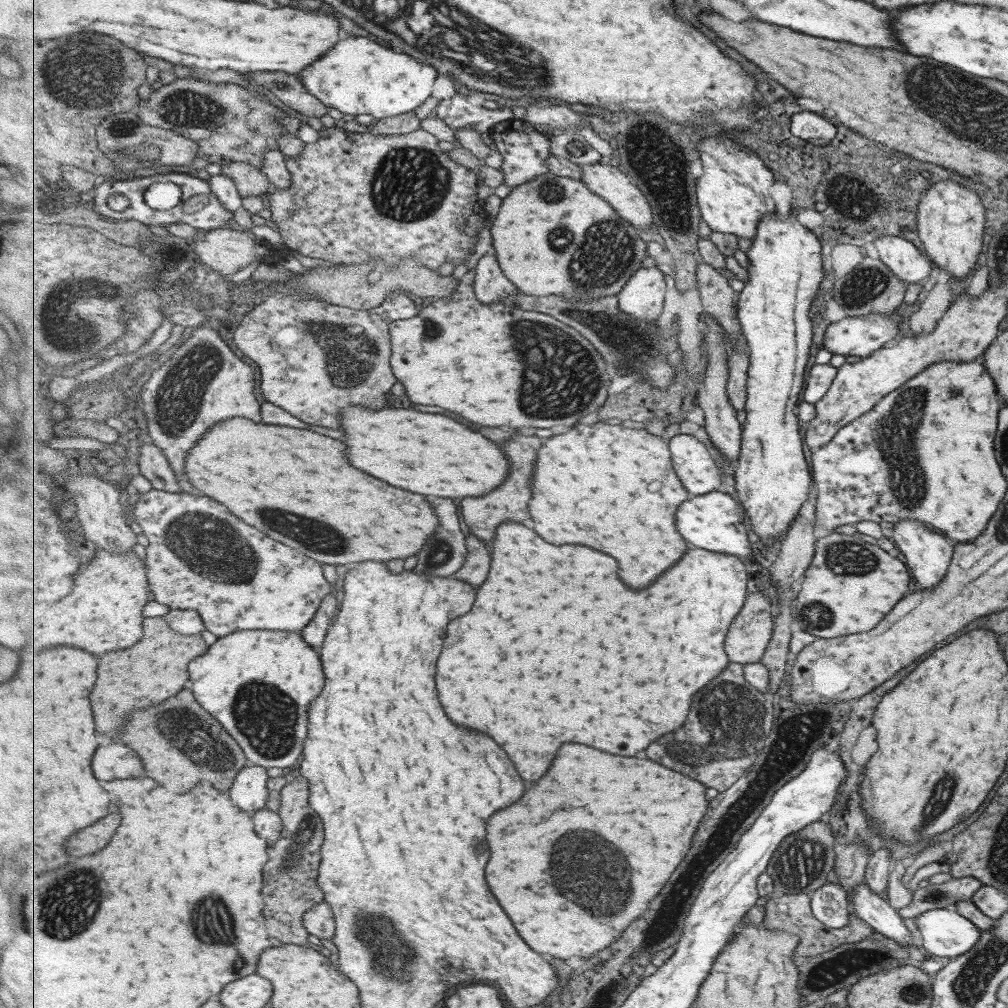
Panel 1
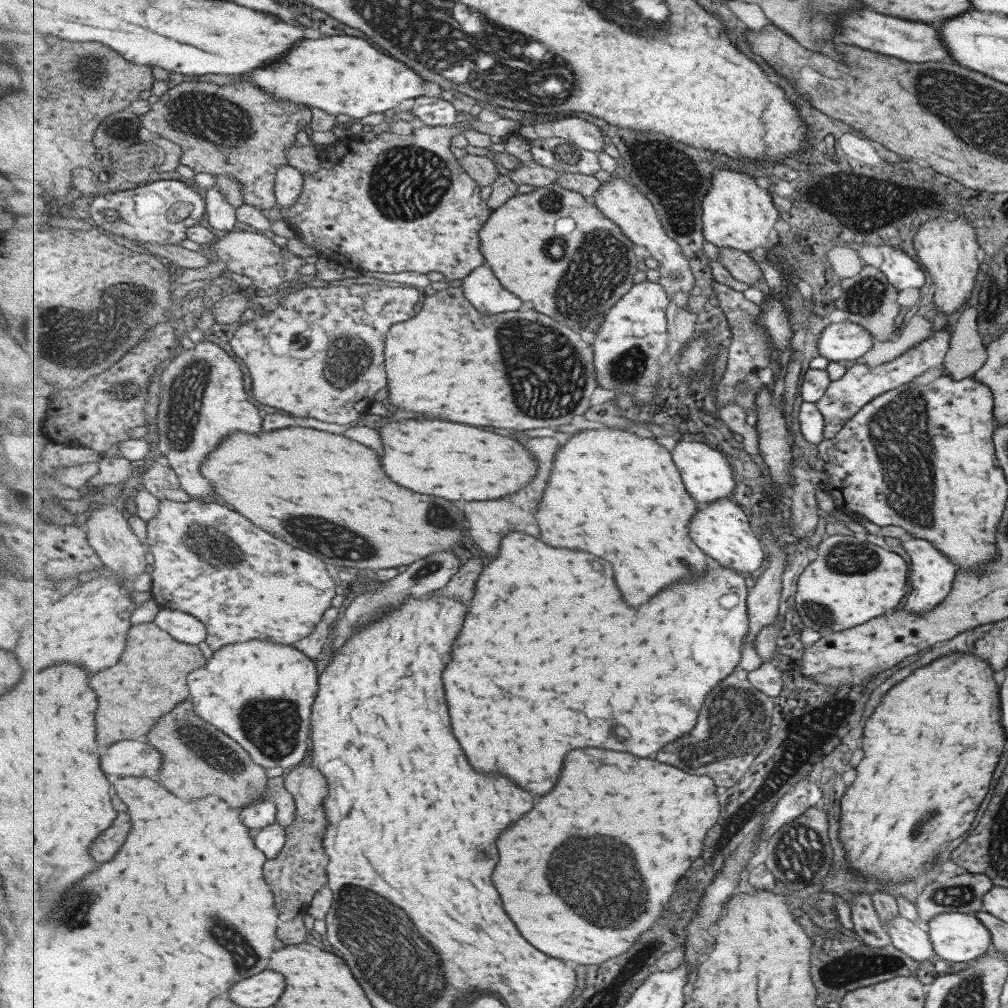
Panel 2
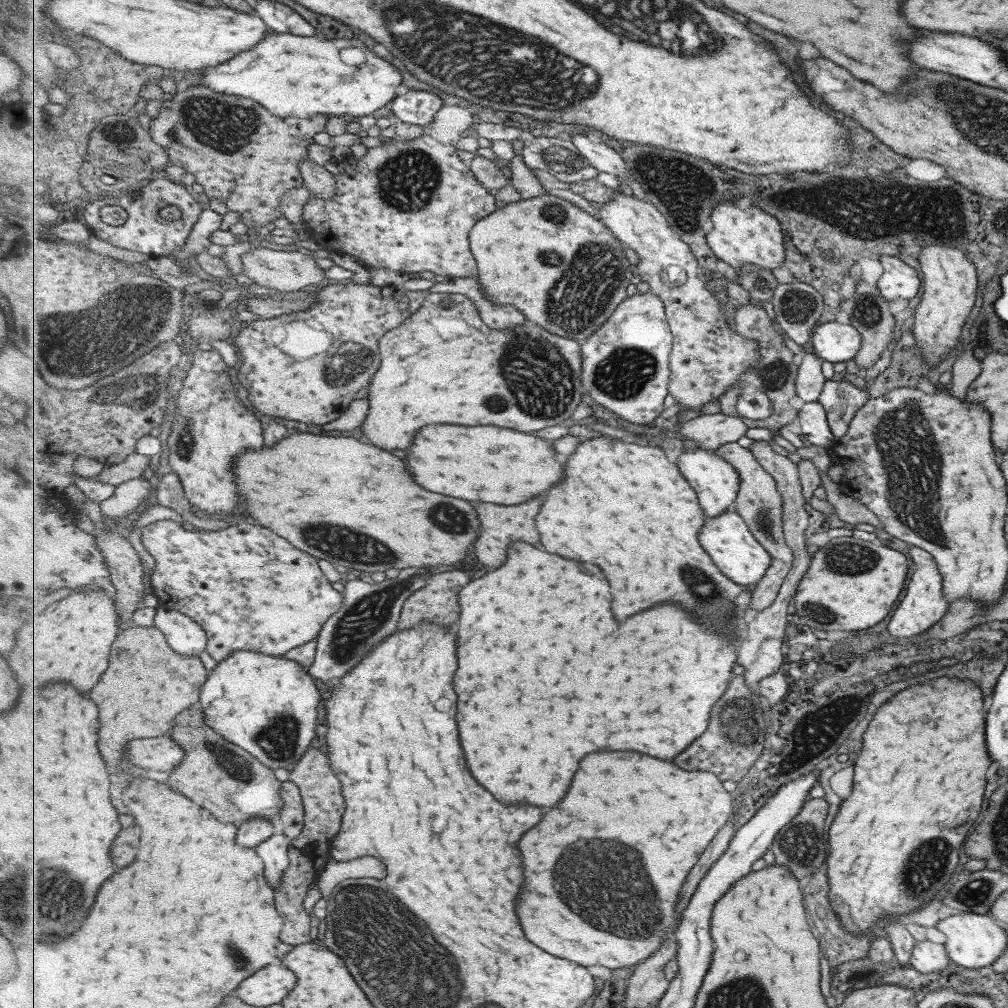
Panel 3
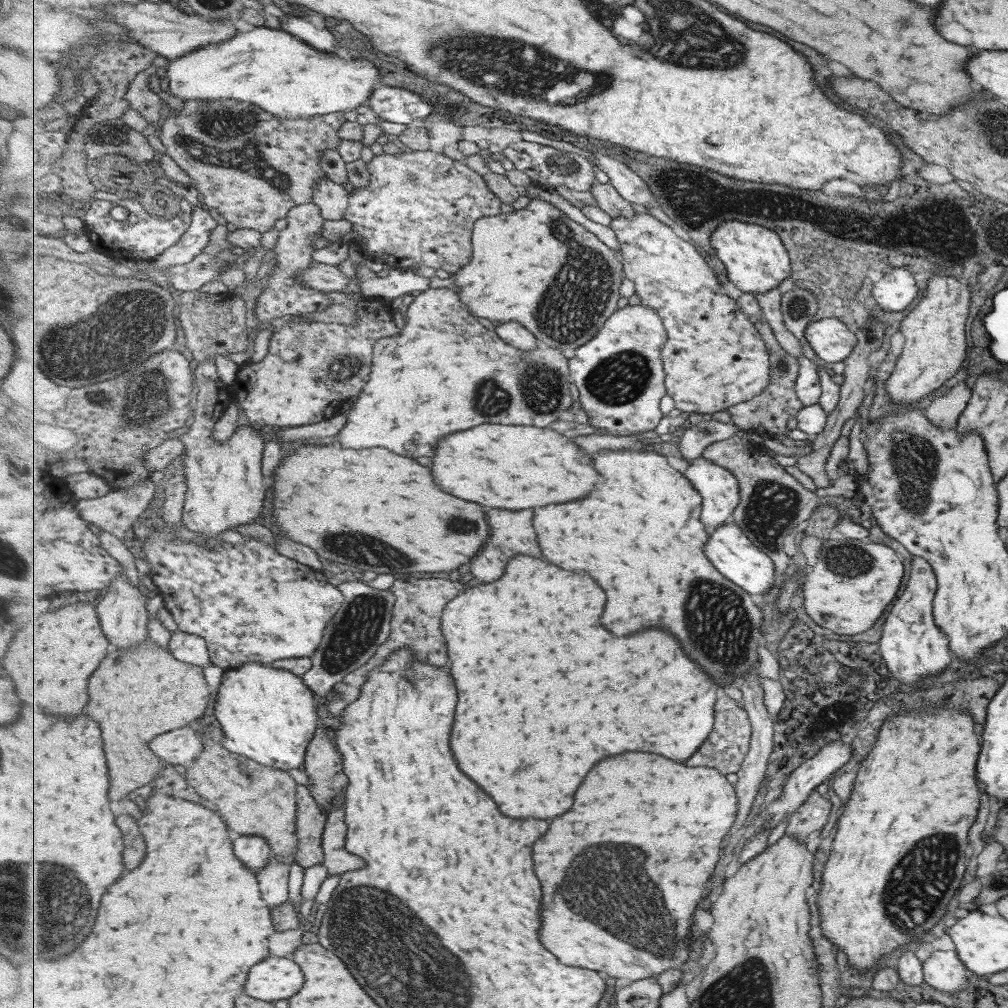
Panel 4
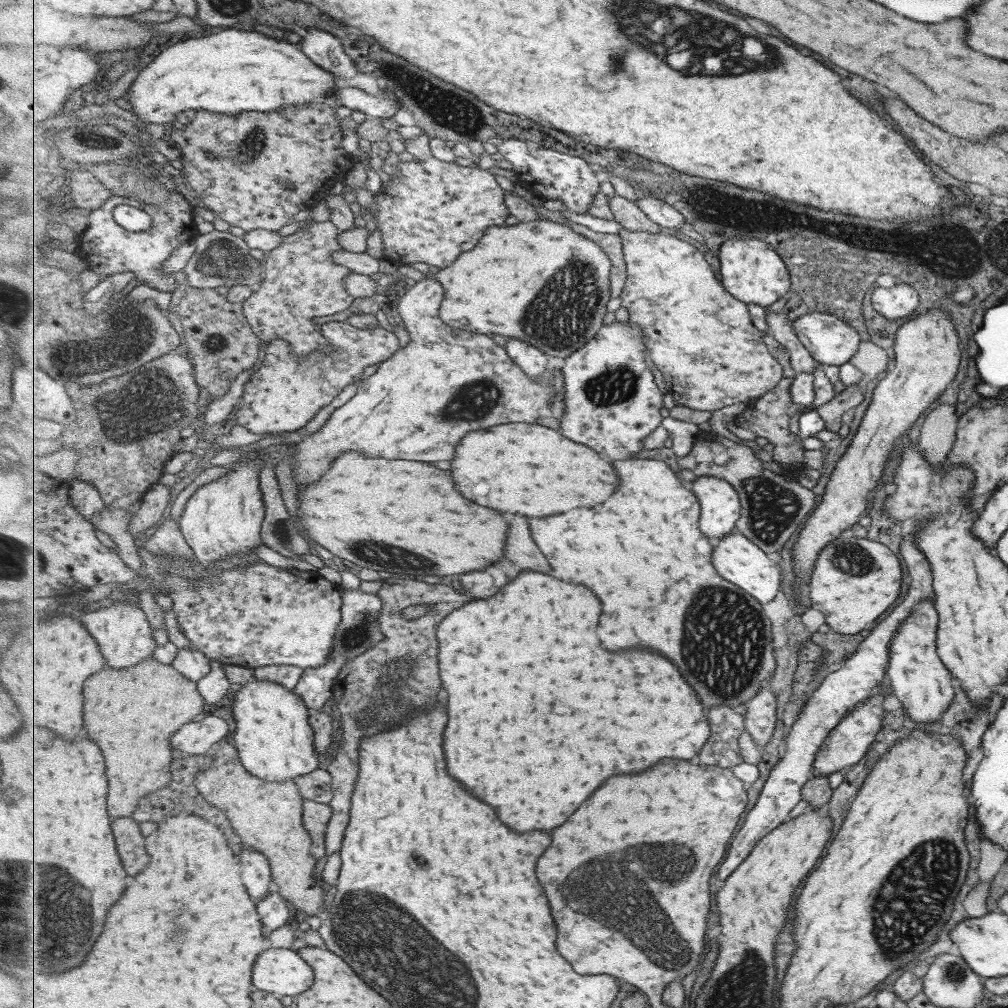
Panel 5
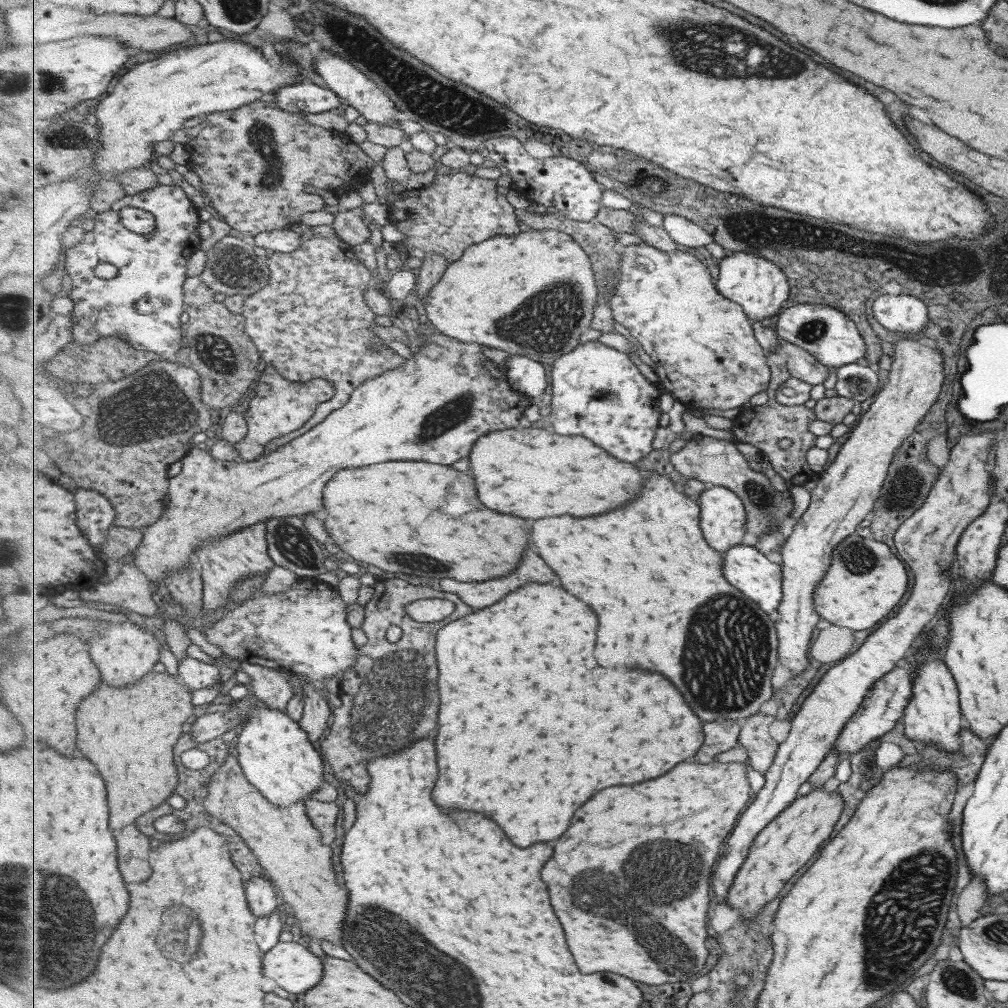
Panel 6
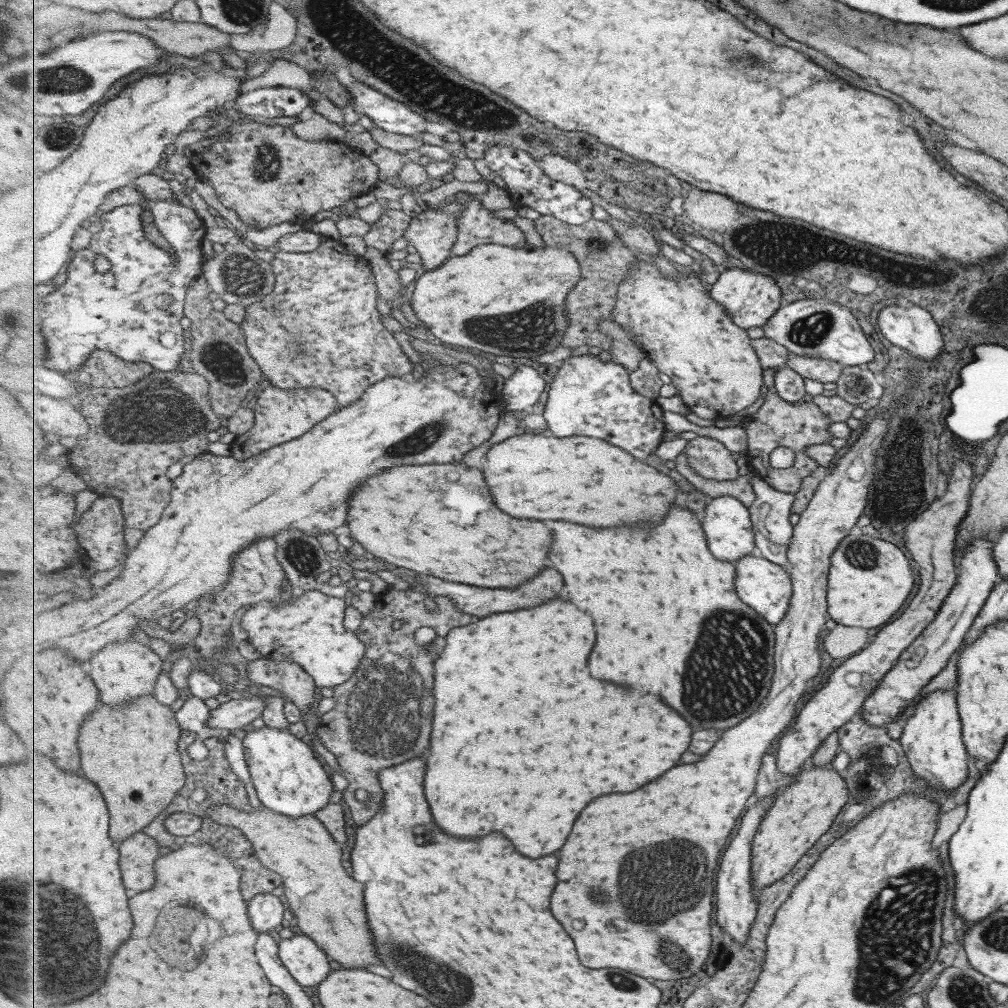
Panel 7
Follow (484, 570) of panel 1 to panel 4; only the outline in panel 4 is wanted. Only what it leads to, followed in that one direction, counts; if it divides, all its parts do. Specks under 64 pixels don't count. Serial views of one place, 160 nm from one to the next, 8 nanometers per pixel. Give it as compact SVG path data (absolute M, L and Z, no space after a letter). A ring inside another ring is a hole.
M397 578L391 592L396 596L396 603L393 606L392 633L390 637L378 648L377 654L367 662L365 666L358 668L355 672L348 674L343 681L335 685L334 693L341 694L339 700L330 703L329 708L339 720L346 715L348 704L359 700L362 694L362 686L370 678L370 672L386 663L395 651L403 647L409 647L416 652L416 657L424 663L433 666L451 666L451 660L447 656L447 644L443 636L443 615L446 606L461 592L465 592L465 584L443 580L443 578Z

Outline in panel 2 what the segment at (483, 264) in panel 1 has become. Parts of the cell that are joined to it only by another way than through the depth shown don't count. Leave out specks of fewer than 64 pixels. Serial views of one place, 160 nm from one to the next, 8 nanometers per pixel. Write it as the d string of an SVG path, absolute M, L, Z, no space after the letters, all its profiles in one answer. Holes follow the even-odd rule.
M489 266L476 268L462 281L466 297L483 314L499 314L509 310L519 310L522 298L505 290L497 276L493 276Z

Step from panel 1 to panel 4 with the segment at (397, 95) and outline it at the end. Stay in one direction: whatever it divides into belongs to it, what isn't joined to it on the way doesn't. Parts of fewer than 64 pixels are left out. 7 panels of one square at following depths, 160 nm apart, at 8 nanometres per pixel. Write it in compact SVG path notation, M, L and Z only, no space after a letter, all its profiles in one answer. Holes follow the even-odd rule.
M253 28L251 31L238 32L233 40L231 38L220 44L208 44L193 54L187 54L179 60L169 61L161 74L169 80L169 93L181 98L183 101L201 99L209 100L243 100L260 106L263 110L280 117L281 119L297 119L313 117L315 115L330 115L335 112L357 110L363 104L369 105L370 98L375 90L375 84L381 82L379 68L363 58L347 62L337 54L325 54L315 50L313 46L305 44L297 36L271 30L271 28Z

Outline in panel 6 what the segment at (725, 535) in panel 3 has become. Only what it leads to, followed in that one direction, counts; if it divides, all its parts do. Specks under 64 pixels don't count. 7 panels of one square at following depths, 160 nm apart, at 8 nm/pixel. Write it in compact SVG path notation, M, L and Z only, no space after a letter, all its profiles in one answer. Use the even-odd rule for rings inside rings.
M738 544L723 554L725 556L724 572L727 580L735 588L744 592L751 600L769 614L775 612L783 603L784 598L784 570L782 565L771 562L769 556L755 546Z

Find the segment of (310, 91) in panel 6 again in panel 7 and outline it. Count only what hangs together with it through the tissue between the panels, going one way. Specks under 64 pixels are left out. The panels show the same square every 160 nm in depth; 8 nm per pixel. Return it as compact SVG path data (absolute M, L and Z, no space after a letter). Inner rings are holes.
M278 86L258 88L243 93L230 108L252 117L277 118L278 116L299 116L313 106L313 98L297 88Z

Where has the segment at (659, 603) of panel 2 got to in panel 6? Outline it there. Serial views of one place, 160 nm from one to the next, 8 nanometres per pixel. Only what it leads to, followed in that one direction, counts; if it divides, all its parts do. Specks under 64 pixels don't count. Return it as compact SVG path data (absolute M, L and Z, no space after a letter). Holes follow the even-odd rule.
M525 584L519 588L519 592L511 592L511 596L503 598L495 608L479 610L471 616L458 618L446 623L438 632L436 643L439 668L439 690L443 696L441 704L441 728L437 736L437 748L439 748L439 782L435 790L435 802L439 806L449 810L475 810L483 812L495 822L499 822L505 832L519 844L521 848L527 848L535 842L549 842L559 838L567 832L571 826L571 818L575 812L591 800L599 790L619 784L639 784L643 780L653 780L663 774L667 774L671 768L675 768L679 762L685 762L693 758L699 748L705 742L705 731L701 718L691 710L679 688L669 682L659 672L641 672L641 670L615 670L615 668L603 668L595 660L595 642L597 642L597 626L599 618L595 616L593 608L579 600L577 596L569 594L561 586L553 584Z

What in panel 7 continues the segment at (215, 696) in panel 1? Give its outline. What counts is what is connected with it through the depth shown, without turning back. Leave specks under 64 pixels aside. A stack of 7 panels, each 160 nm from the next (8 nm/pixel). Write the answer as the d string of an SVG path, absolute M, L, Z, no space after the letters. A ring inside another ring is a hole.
M267 725L252 728L243 739L243 752L258 799L270 810L298 819L316 816L327 804L331 804L336 789L327 770L317 760L311 746L288 729Z

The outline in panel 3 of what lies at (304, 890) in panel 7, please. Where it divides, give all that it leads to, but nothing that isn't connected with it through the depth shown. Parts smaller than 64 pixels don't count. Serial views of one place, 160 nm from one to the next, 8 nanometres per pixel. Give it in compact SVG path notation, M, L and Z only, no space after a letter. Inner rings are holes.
M194 707L179 715L179 724L171 730L171 738L183 747L184 759L179 768L173 770L168 784L183 792L187 798L203 804L203 808L211 808L215 816L223 816L223 820L233 818L239 826L249 823L251 819L271 819L279 828L279 817L283 814L282 785L272 768L263 764L248 750L233 744L221 736L207 723L204 711Z

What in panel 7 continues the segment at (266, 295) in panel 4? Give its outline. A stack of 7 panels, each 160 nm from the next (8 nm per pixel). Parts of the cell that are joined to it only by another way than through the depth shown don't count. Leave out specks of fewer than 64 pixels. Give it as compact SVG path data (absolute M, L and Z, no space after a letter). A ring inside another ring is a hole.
M323 238L322 245L313 252L279 251L271 264L276 274L273 292L248 305L245 322L240 325L249 353L260 364L271 385L284 389L321 387L334 393L341 407L350 407L372 384L391 376L410 377L413 366L409 356L386 328L377 310L378 286L370 261L365 257L355 258L339 239Z

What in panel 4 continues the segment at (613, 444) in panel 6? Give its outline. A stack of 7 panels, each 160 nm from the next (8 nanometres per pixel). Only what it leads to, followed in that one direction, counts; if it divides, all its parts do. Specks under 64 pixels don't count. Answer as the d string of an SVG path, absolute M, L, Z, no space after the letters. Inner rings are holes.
M625 305L614 312L595 340L579 348L571 358L581 406L597 433L625 436L653 431L665 417L661 400L668 394L662 350L669 333L652 306Z

